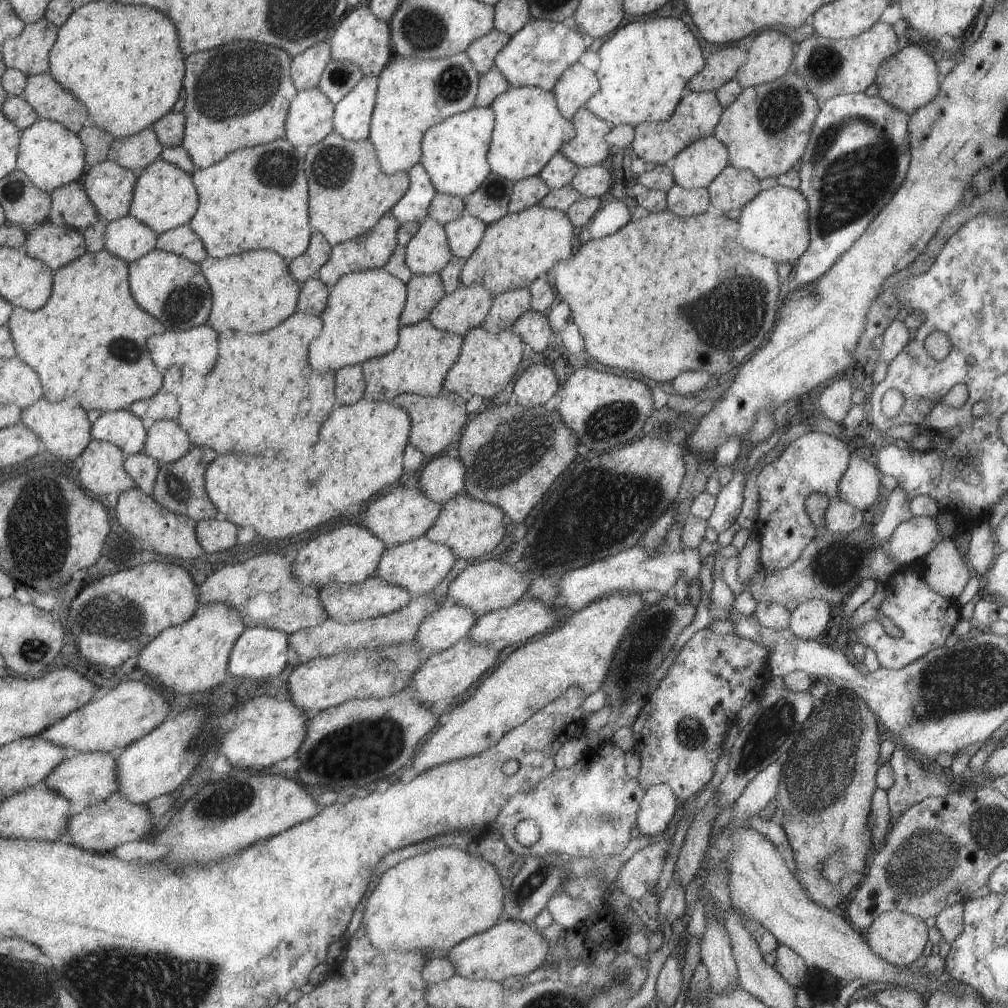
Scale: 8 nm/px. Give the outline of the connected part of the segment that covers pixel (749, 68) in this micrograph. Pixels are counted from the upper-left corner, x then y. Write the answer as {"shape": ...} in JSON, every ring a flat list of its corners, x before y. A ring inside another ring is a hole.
{"shape":[[765,28,751,40,746,62,737,69,734,79,745,87,771,82,791,71,793,43,778,31]]}

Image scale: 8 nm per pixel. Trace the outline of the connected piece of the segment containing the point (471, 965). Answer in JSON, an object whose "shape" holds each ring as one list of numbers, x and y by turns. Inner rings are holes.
{"shape":[[499,920,486,931,458,942,442,955,448,958,460,977,501,982,507,977,524,976,535,968,541,968,545,954,547,942,534,928,519,921]]}

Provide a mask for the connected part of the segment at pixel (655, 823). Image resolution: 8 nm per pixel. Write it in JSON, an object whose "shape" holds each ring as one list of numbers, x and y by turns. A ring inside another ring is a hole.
{"shape":[[666,784,647,787,636,812,639,835,660,837,675,812,677,800]]}

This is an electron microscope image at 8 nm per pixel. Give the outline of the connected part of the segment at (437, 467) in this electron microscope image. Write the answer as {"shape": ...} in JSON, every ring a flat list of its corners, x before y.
{"shape":[[445,455,429,460,415,481,421,494,434,503,443,504,463,492,464,478,463,463]]}

